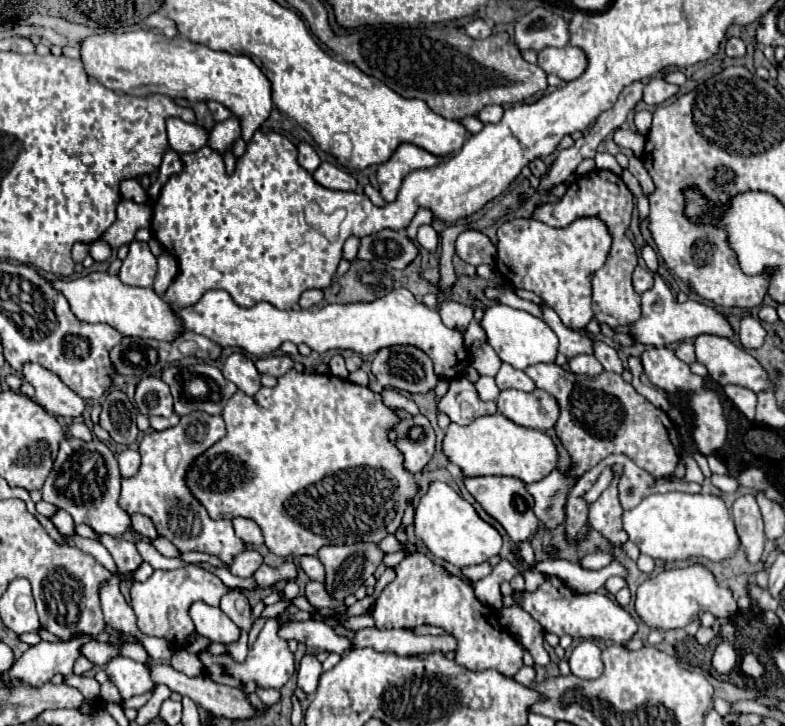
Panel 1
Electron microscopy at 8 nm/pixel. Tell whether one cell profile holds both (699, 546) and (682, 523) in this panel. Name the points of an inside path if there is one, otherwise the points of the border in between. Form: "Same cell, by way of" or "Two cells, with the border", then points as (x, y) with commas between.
Same cell, by way of (686, 537)

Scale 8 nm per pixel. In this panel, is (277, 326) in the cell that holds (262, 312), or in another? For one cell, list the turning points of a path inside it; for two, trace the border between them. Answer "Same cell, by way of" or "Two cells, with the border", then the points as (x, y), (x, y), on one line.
Same cell, by way of (272, 318)

